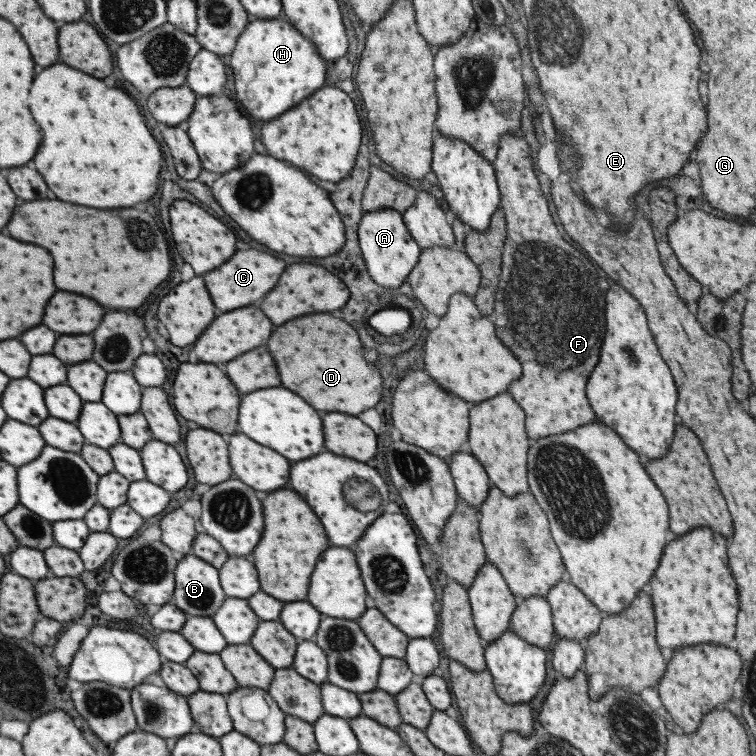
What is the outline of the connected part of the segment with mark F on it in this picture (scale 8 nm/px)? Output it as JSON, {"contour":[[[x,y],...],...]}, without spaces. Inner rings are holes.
{"contour":[[[503,134],[499,138],[497,154],[495,160],[491,162],[491,166],[494,170],[494,177],[496,178],[498,190],[500,192],[499,207],[503,209],[503,216],[505,219],[506,236],[501,253],[500,261],[500,279],[497,283],[495,291],[495,312],[493,312],[493,324],[497,328],[497,338],[517,356],[517,360],[521,362],[521,376],[517,380],[513,380],[509,384],[509,395],[513,397],[513,400],[517,401],[517,405],[521,407],[524,412],[524,431],[527,438],[535,440],[537,438],[549,436],[551,434],[561,434],[567,432],[577,426],[585,425],[585,423],[591,423],[595,421],[595,417],[591,407],[589,406],[587,398],[585,398],[585,380],[589,376],[589,372],[593,370],[593,366],[597,364],[597,356],[599,356],[599,346],[601,346],[601,338],[603,338],[603,332],[605,332],[605,320],[603,320],[603,290],[597,286],[597,279],[609,279],[604,271],[587,258],[586,253],[581,250],[577,250],[567,244],[557,228],[551,220],[549,210],[547,208],[547,201],[545,196],[541,193],[537,177],[533,173],[531,166],[531,157],[529,156],[529,147],[527,143],[521,138],[519,134]]]}

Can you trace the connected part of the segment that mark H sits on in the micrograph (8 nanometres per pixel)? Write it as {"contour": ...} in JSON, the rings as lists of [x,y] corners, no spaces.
{"contour":[[[250,18],[229,56],[235,98],[255,120],[269,122],[323,86],[325,60],[289,22]]]}

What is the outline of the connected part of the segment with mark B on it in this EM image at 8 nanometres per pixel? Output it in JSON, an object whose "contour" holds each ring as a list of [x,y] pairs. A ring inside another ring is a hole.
{"contour":[[[191,554],[179,556],[174,568],[174,589],[170,598],[173,605],[186,616],[210,617],[225,597],[218,581],[218,569]]]}

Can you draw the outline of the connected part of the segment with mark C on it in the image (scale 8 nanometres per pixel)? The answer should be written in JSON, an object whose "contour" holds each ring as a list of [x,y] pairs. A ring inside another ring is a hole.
{"contour":[[[249,248],[249,250],[235,252],[225,264],[215,268],[213,272],[203,274],[203,280],[205,280],[205,288],[207,288],[215,308],[219,308],[221,312],[229,312],[229,310],[249,306],[249,304],[261,300],[275,286],[283,268],[285,268],[285,264],[281,260],[277,260],[265,252]]]}

